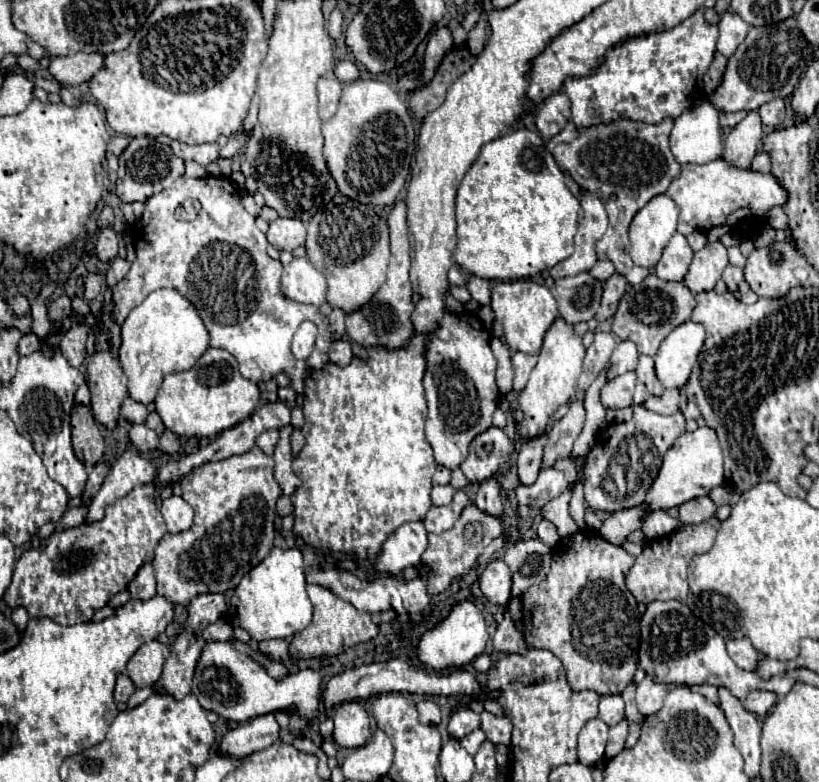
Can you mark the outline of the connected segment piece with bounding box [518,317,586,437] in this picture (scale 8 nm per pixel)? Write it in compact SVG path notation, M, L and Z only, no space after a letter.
M556 317L544 335L538 363L530 375L530 381L518 397L520 409L524 413L524 423L520 423L522 437L536 437L544 433L552 425L552 413L560 405L568 403L570 397L574 397L584 353L586 353L586 347L582 345L582 337L576 335L574 325L568 325L562 317Z

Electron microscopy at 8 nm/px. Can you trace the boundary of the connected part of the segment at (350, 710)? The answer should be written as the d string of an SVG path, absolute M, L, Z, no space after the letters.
M344 703L334 715L334 741L346 749L358 749L368 741L368 713L358 703Z

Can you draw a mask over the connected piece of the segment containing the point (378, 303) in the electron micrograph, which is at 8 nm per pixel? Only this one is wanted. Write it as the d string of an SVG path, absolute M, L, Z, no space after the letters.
M390 263L388 265L388 279L386 283L374 293L374 297L362 305L360 309L346 315L346 333L352 341L356 341L362 347L378 347L378 349L404 349L416 335L416 329L412 325L412 283L408 277L410 263Z

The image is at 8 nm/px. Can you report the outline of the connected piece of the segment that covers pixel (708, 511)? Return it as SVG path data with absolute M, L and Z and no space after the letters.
M698 497L684 505L680 505L680 523L682 525L698 525L710 517L714 517L716 505L710 501L710 497Z

